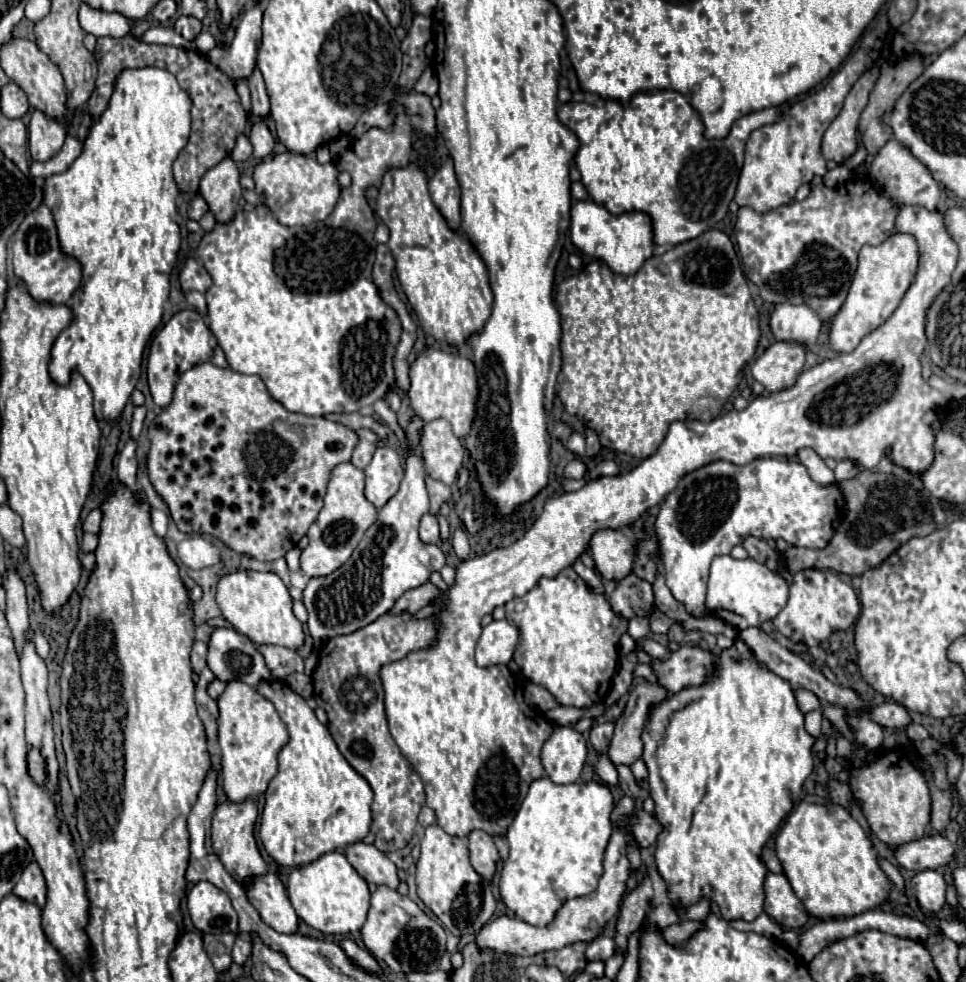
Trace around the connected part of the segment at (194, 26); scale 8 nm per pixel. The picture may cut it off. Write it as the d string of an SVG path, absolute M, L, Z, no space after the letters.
M181 15L177 21L175 21L175 33L179 33L181 37L185 37L187 41L193 41L193 37L201 31L201 23L193 17L185 17Z

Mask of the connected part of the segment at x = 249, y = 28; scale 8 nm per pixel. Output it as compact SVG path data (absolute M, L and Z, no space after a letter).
M251 3L245 15L239 19L235 27L235 39L229 51L221 53L221 49L211 49L207 53L209 61L217 65L229 77L249 77L255 61L257 61L257 47L261 43L261 17L263 9L259 3Z

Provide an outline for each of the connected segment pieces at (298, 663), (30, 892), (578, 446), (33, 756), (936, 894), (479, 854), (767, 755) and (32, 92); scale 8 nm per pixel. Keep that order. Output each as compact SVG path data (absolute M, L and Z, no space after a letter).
M261 645L259 651L263 653L269 669L273 671L273 677L277 679L283 679L285 675L291 673L303 673L303 659L299 657L297 651L275 645Z
M35 861L29 867L25 867L13 893L27 903L35 903L39 907L45 905L45 877Z
M572 432L569 437L567 448L573 454L584 458L586 456L586 444L584 437L578 432Z
M29 749L29 775L31 775L39 785L45 785L45 775L47 775L45 767L47 767L47 763L45 763L41 751L39 751L39 749Z
M921 871L911 879L911 891L917 897L921 909L933 917L945 905L945 891L947 883L941 873L937 871Z
M471 831L467 835L467 841L469 841L473 869L483 879L491 879L495 875L497 861L499 861L499 853L497 853L497 847L493 843L493 837L485 831Z
M735 637L733 645L729 649L721 649L715 655L715 659L717 661L715 661L713 673L709 675L707 683L697 685L697 687L685 687L679 693L675 693L673 697L669 695L665 701L661 701L661 703L657 703L649 709L645 731L641 735L643 761L649 769L649 779L647 781L649 781L651 797L655 801L655 815L663 825L663 831L657 837L655 863L657 863L657 869L659 869L661 877L667 883L671 899L681 899L685 903L691 903L691 901L699 901L701 897L709 897L711 901L715 901L719 905L723 919L727 919L727 921L731 921L731 919L755 921L763 913L763 899L765 899L763 881L765 881L765 875L767 875L767 867L761 861L761 849L767 843L767 839L777 831L783 817L799 801L803 781L813 771L811 749L815 745L815 737L805 731L805 715L797 707L793 687L789 687L789 683L785 683L785 679L781 679L779 675L773 675L773 671L769 671L769 667L765 667L763 663L757 663L757 659L753 659L753 651L749 651L749 647L745 647L745 643L741 643L739 637Z
M13 39L11 43L3 45L1 49L1 67L5 69L7 77L17 83L29 99L31 111L45 111L45 115L53 115L53 119L65 119L69 115L67 109L67 91L65 91L65 81L55 63L39 51L39 47L33 41L27 39Z

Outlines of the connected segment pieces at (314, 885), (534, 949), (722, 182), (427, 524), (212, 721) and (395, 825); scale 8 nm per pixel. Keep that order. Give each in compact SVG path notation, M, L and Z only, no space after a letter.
M339 851L325 853L309 865L291 869L287 893L297 915L323 935L359 933L365 923L369 909L369 887Z
M613 831L609 845L605 849L605 861L603 861L603 875L599 879L599 887L585 895L585 897L577 897L567 901L559 911L557 917L553 919L553 923L549 923L547 927L533 927L517 917L497 917L493 921L489 921L475 937L477 947L481 947L481 951L497 951L497 953L507 953L507 955L537 955L541 951L553 951L553 949L561 949L569 943L577 943L577 941L593 941L597 937L597 933L605 927L605 923L615 917L619 913L619 903L621 903L621 895L625 891L625 881L629 877L629 861L625 855L625 845L627 845L627 837L623 837L621 833Z
M677 91L637 93L627 105L621 105L613 99L599 99L593 105L569 101L557 109L557 117L579 137L581 147L575 155L575 163L589 197L613 215L623 215L629 211L647 213L653 221L655 245L681 245L705 233L707 229L713 229L727 215L743 167L745 141L757 127L777 121L779 111L781 109L763 109L745 115L733 123L731 135L711 141L703 137L701 117L691 107L689 97Z
M425 513L421 517L419 537L421 537L423 543L439 543L439 523L437 523L437 517L435 515Z
M203 669L199 679L197 679L197 687L195 687L195 703L197 703L197 711L199 717L207 729L207 737L215 739L217 737L217 719L219 719L219 707L217 701L209 697L207 693L207 685L215 679L215 675L209 669Z
M385 613L371 625L341 637L333 637L319 651L319 663L313 671L313 697L327 713L327 729L349 765L367 779L375 799L371 805L375 847L383 853L403 849L417 827L417 815L425 805L421 777L395 745L385 717L383 687L379 669L385 663L403 659L409 651L429 647L435 639L435 625L429 619L413 619L409 613Z

